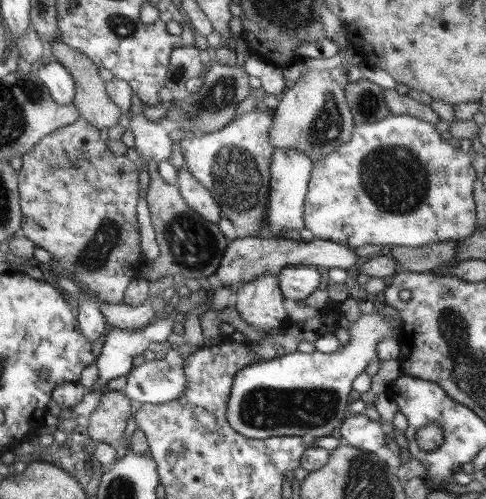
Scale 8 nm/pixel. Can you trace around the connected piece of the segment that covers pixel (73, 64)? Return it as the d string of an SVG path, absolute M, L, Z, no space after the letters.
M60 40L51 45L53 56L58 60L71 74L75 81L75 94L73 106L77 108L80 118L87 121L91 126L102 128L111 128L119 125L120 118L123 117L123 111L110 100L110 96L106 91L106 83L99 75L99 67L83 52L73 50L69 46L64 45Z

